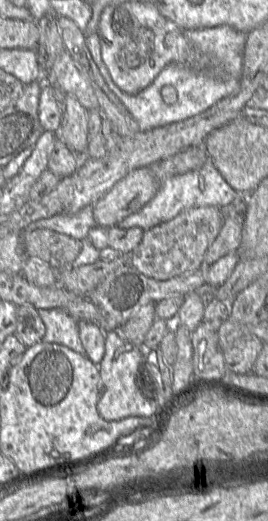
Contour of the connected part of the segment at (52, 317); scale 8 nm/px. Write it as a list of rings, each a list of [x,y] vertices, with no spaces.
[[[38,309],[46,332],[42,342],[60,344],[81,355],[85,355],[84,347],[79,338],[77,321],[65,310]]]

